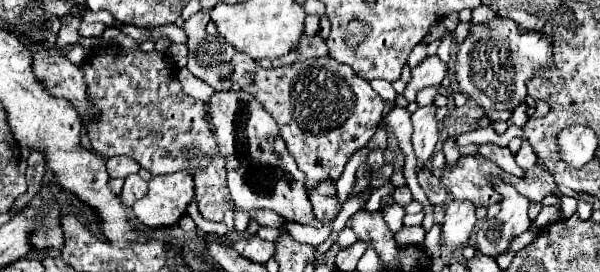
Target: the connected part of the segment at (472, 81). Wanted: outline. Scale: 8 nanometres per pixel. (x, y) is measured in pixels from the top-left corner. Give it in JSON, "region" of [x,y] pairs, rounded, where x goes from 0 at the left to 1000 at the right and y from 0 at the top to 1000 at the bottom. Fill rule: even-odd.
{"region":[[[828,59],[812,88],[788,88],[785,125],[765,169],[758,279],[772,346],[788,360],[805,412],[862,397],[878,353],[878,294],[908,243],[922,235],[922,176],[918,140],[898,118],[872,118],[865,96],[848,74]]]}

